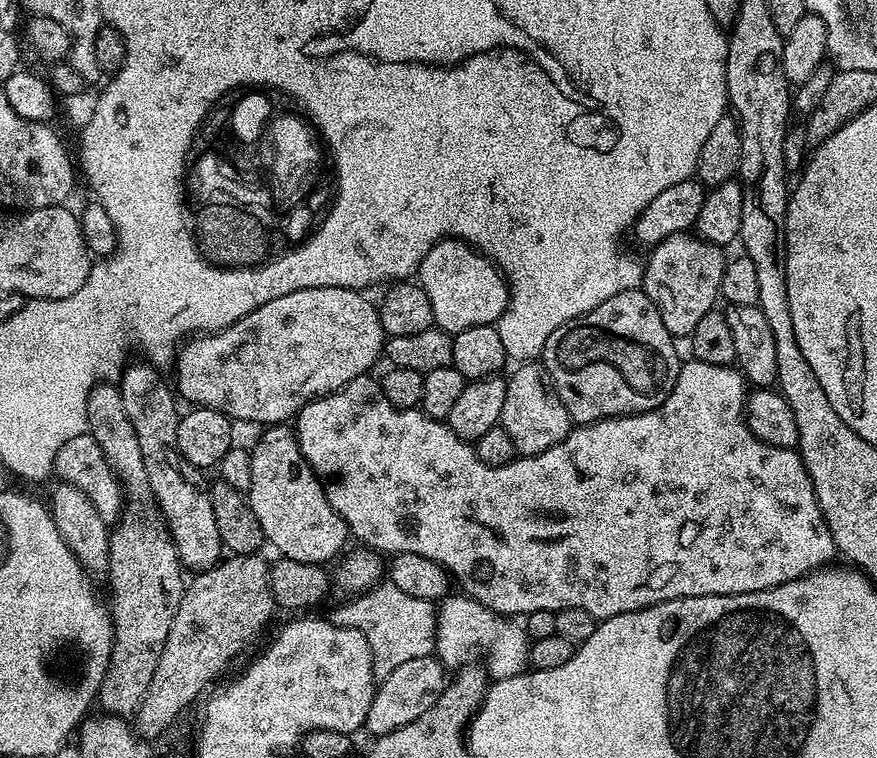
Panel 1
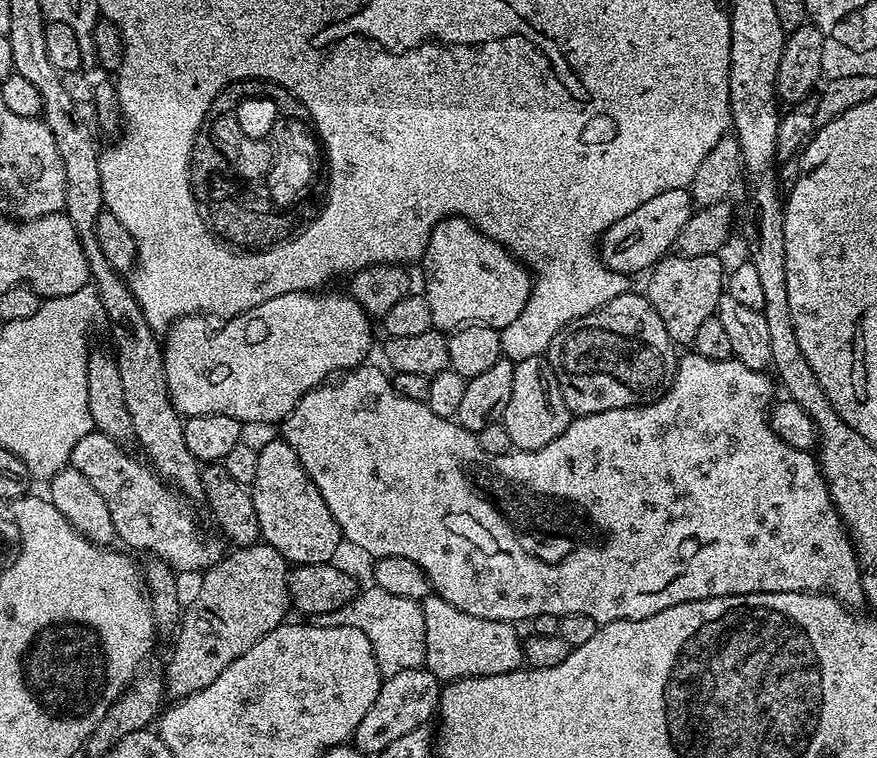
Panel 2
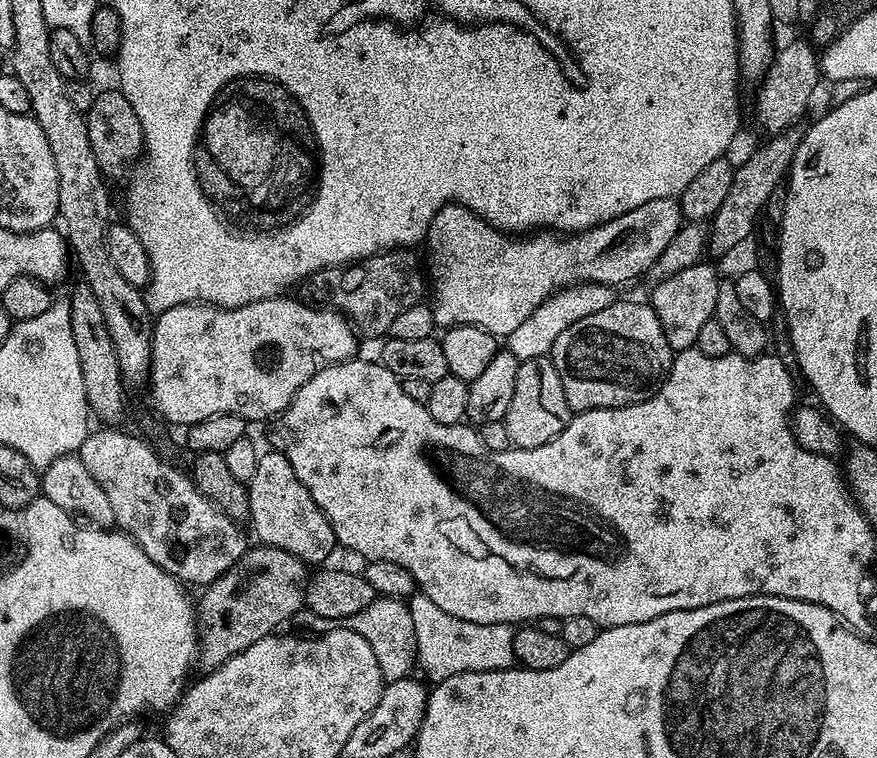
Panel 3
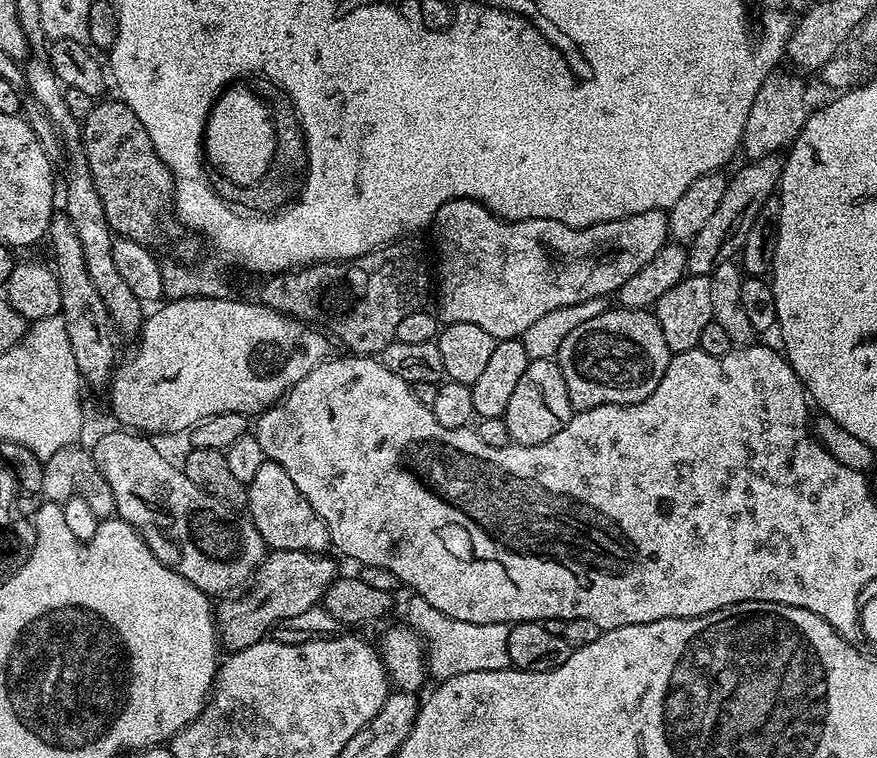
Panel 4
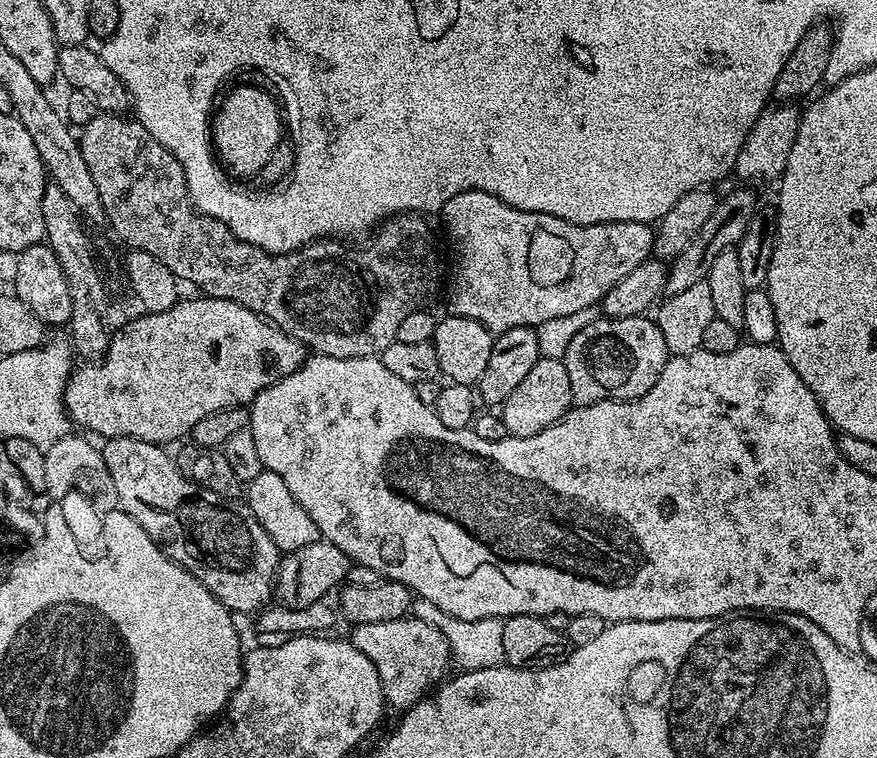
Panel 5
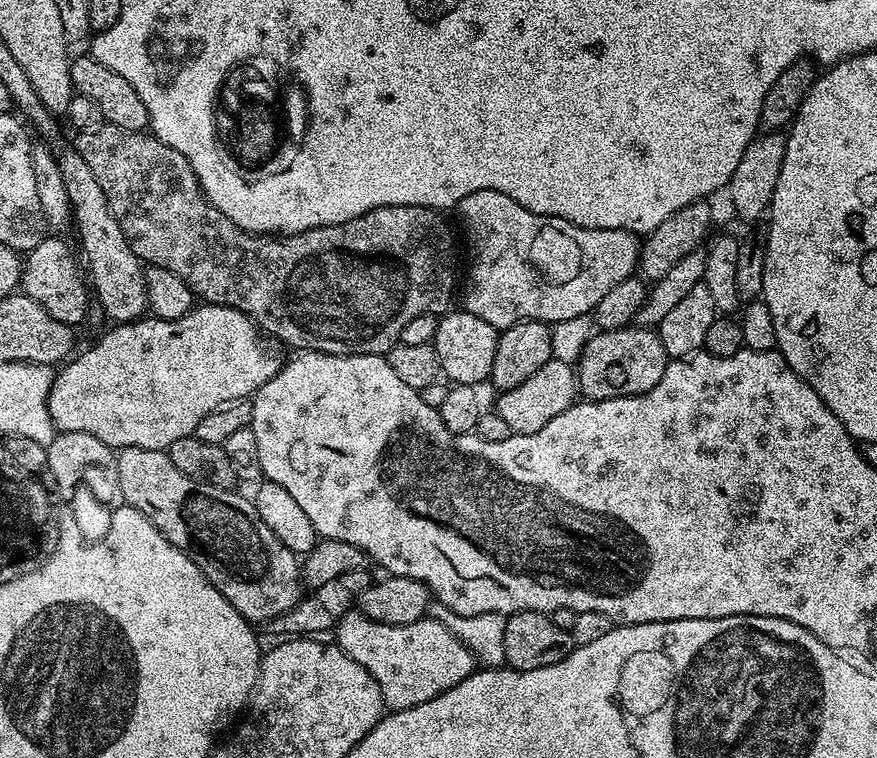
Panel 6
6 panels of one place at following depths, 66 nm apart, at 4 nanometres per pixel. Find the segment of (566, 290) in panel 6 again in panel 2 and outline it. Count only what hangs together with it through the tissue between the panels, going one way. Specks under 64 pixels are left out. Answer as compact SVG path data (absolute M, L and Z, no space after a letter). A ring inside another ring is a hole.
M688 188L662 190L662 194L654 194L654 198L642 202L638 210L630 210L626 218L605 230L598 241L599 263L603 267L605 264L612 274L643 273L652 269L662 257L673 251L678 234L682 234L682 226L690 222L693 211L692 193ZM448 216L433 226L422 267L422 295L430 306L432 327L445 334L466 324L485 324L497 330L510 326L532 293L533 277L528 269L461 216Z

